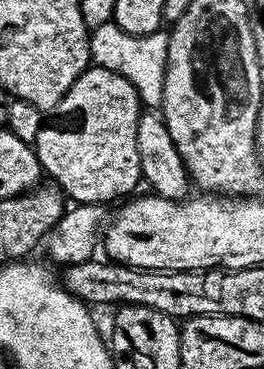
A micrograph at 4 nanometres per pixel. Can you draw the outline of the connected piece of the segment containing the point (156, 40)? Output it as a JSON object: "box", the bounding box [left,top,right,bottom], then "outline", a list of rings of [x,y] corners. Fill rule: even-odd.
{"box":[88,21,168,107],"outline":[[[112,21],[91,30],[88,42],[93,66],[122,75],[136,89],[141,102],[148,107],[160,107],[164,103],[164,76],[168,66],[168,33],[154,35],[126,35],[122,27]]]}

